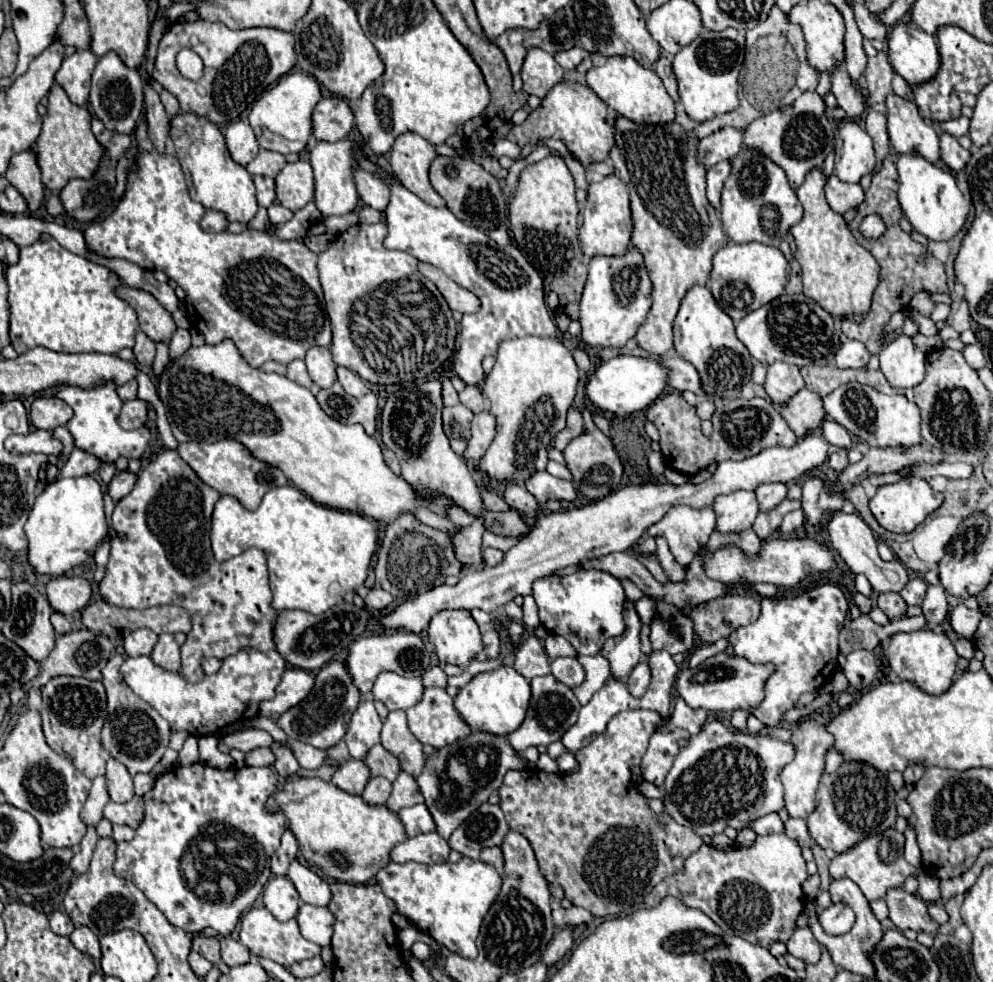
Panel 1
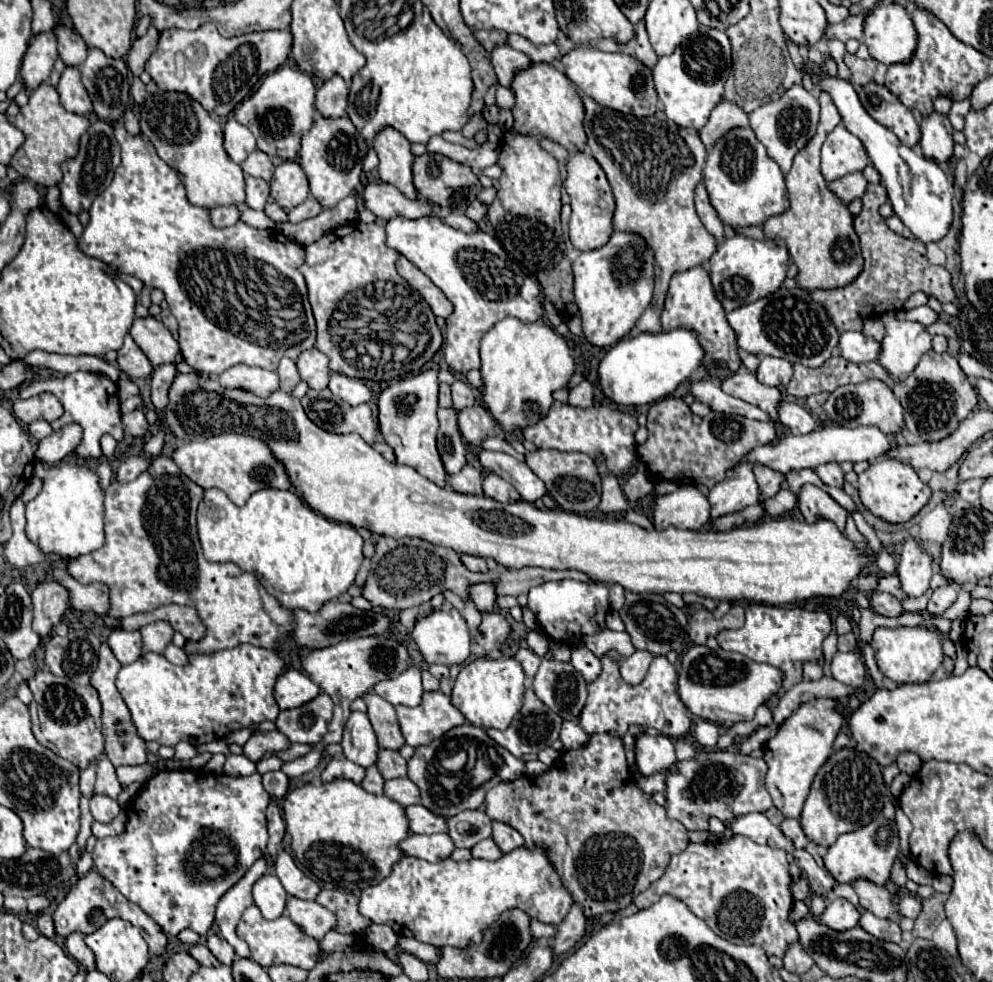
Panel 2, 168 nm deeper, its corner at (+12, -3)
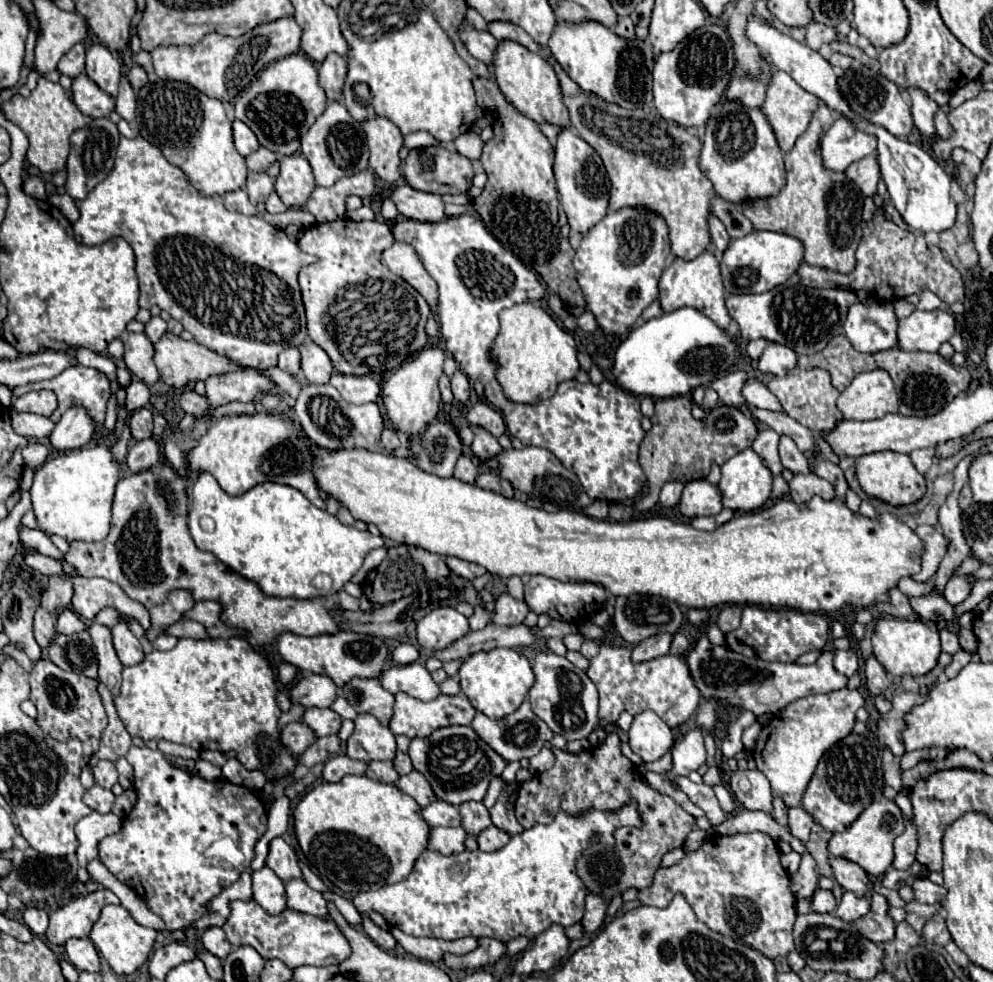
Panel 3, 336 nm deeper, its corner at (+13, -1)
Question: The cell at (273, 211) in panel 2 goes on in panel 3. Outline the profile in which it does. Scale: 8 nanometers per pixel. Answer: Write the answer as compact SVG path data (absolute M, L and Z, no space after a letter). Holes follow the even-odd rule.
M270 193L270 197L266 199L266 211L268 213L284 213L284 211L288 211L288 207L282 203L282 199L276 193Z

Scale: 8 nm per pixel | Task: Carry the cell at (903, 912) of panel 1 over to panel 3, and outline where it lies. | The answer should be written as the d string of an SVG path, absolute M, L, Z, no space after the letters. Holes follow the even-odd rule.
M830 855L828 861L830 861L830 867L834 871L836 881L840 883L840 887L844 891L852 891L860 897L872 895L872 883L868 879L868 873L860 865L852 863L844 857L834 857L834 855Z

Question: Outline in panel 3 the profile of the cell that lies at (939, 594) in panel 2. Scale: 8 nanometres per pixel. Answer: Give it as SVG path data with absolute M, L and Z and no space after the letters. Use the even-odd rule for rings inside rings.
M954 575L954 577L948 581L946 589L944 589L946 601L952 603L952 605L960 605L960 603L970 595L972 583L974 583L974 581L972 581L972 575Z

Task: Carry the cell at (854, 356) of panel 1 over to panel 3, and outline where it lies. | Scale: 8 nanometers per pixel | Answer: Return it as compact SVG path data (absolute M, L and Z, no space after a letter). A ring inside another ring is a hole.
M890 301L854 303L844 323L844 335L862 353L876 353L892 349L898 343L898 317Z

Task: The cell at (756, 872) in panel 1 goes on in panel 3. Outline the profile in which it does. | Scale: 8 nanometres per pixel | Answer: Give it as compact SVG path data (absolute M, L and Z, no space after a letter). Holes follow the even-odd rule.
M744 833L744 835L712 835L702 843L700 849L686 853L686 857L668 867L658 869L654 875L654 881L650 887L642 889L638 893L638 901L642 905L652 907L668 907L676 893L682 893L684 899L690 903L696 917L706 923L710 929L724 933L726 937L732 937L734 941L742 941L756 951L764 953L768 959L776 955L788 955L794 949L792 941L792 925L796 921L796 897L790 891L790 877L786 869L780 865L780 851L776 841L768 837L766 833Z

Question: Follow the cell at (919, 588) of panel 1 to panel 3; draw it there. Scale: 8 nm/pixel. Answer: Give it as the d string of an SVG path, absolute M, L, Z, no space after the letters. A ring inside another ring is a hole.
M920 525L920 527L916 527L916 533L924 541L924 555L922 555L922 571L918 575L914 575L912 579L928 581L936 573L946 549L948 549L948 539L944 537L944 533L938 527L932 527L932 525Z

